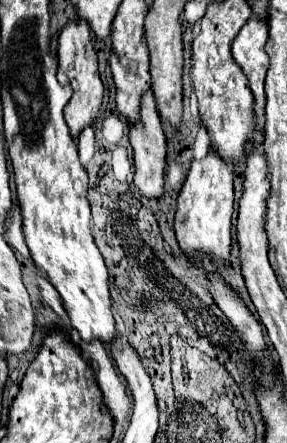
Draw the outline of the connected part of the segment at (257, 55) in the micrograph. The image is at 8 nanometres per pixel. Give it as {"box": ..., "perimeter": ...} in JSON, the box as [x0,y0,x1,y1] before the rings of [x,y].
{"box":[232,16,268,126],"perimeter":[[[256,16],[248,18],[248,24],[240,28],[236,40],[232,42],[232,58],[242,68],[250,82],[250,90],[254,94],[254,114],[260,126],[264,126],[264,78],[268,70],[268,54],[264,50],[268,40],[268,26],[266,22],[258,20]]]}

